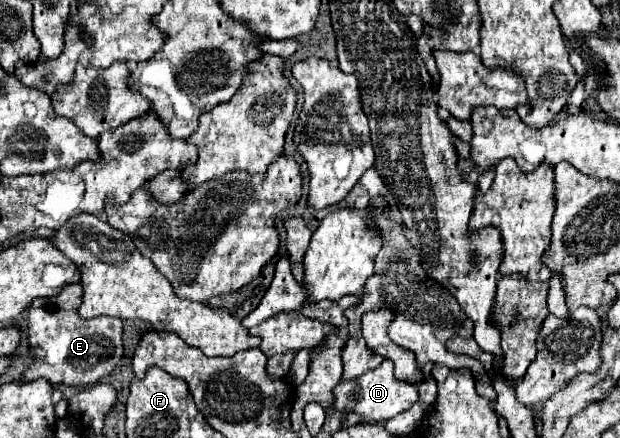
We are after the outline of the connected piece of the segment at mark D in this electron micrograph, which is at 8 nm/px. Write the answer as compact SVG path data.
M384 360L378 370L370 370L368 374L350 380L350 382L340 382L334 388L334 396L336 396L336 408L342 412L354 412L364 416L370 422L382 422L382 420L390 420L400 412L406 412L412 408L412 404L418 400L418 390L414 384L402 382L398 378L394 378L392 372L392 360Z

